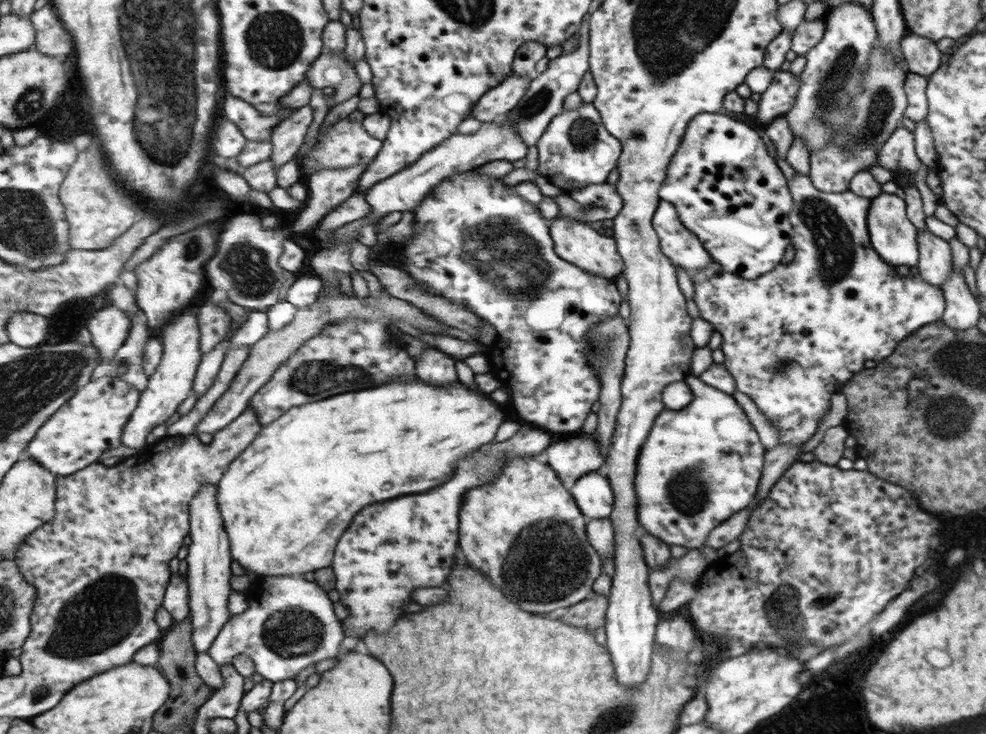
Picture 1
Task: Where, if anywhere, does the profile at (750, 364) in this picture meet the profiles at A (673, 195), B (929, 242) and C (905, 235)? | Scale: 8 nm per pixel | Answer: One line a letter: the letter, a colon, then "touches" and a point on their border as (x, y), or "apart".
A: touches (740, 276)
B: touches (928, 282)
C: touches (869, 239)

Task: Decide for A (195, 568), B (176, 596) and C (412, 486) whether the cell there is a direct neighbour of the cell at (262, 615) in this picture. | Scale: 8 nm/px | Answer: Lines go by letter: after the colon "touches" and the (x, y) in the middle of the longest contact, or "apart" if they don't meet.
A: touches (219, 634)
B: apart
C: touches (281, 575)

